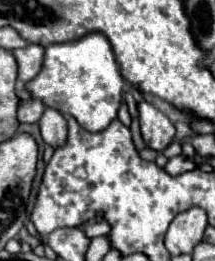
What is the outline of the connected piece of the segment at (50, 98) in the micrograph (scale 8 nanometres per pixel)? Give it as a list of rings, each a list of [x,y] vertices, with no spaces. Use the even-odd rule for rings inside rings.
[[[89,33],[83,39],[71,43],[45,47],[43,67],[39,75],[25,83],[31,97],[43,101],[45,107],[53,107],[75,117],[83,129],[93,133],[103,131],[117,117],[123,85],[125,81],[119,73],[111,43],[103,33]]]

